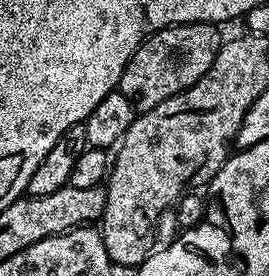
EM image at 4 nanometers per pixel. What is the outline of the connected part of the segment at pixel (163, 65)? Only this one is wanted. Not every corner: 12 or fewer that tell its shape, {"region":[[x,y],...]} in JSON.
{"region":[[211,23],[155,31],[119,90],[134,112],[186,91],[215,61]]}

